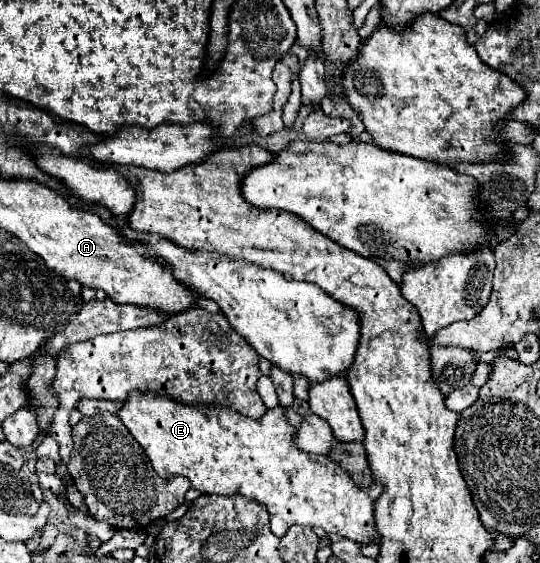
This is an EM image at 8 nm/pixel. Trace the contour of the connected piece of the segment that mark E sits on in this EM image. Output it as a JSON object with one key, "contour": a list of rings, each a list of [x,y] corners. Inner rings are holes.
{"contour":[[[131,391],[131,393],[129,393],[129,399],[123,401],[123,405],[121,405],[121,409],[117,411],[117,415],[119,415],[119,419],[123,421],[123,425],[129,429],[129,433],[135,437],[135,441],[145,449],[145,453],[147,453],[147,457],[151,459],[153,469],[157,471],[159,477],[167,479],[167,477],[173,477],[173,475],[185,475],[185,477],[189,477],[191,487],[199,489],[201,493],[209,493],[209,495],[235,495],[235,493],[237,493],[237,495],[245,495],[247,499],[253,499],[253,501],[261,503],[261,505],[269,511],[269,515],[271,515],[271,531],[273,531],[275,535],[279,535],[279,537],[285,535],[291,525],[307,525],[307,527],[321,527],[325,533],[341,535],[341,537],[351,539],[351,541],[355,541],[355,543],[359,543],[359,545],[369,545],[371,541],[379,541],[379,539],[381,539],[381,535],[377,533],[377,527],[375,527],[373,511],[375,511],[375,501],[377,501],[377,497],[383,493],[383,487],[381,487],[381,485],[375,485],[375,483],[369,485],[367,489],[365,489],[365,487],[359,487],[359,485],[355,485],[355,481],[351,479],[351,475],[349,475],[345,469],[341,469],[337,463],[333,463],[329,457],[313,457],[313,455],[301,451],[301,449],[295,445],[295,427],[287,423],[287,415],[285,415],[285,409],[283,409],[283,407],[267,409],[261,419],[249,419],[249,417],[245,417],[245,415],[241,415],[241,413],[237,413],[237,411],[229,411],[229,409],[225,409],[225,407],[221,407],[221,405],[185,405],[185,403],[179,403],[179,401],[175,401],[175,399],[167,397],[167,395],[149,393],[149,391],[147,391],[147,393],[139,393],[139,391],[133,393],[133,391]]]}

